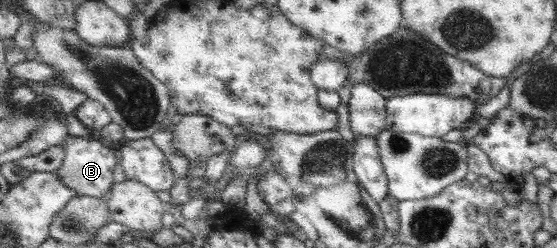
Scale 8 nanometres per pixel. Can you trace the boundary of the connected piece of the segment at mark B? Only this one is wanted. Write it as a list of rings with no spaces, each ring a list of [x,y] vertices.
[[[98,135],[91,138],[71,137],[64,140],[66,155],[62,167],[56,169],[58,179],[74,189],[76,195],[98,197],[107,196],[111,192],[114,183],[114,169],[118,165],[119,154],[115,149],[110,149],[108,142],[101,139]]]

